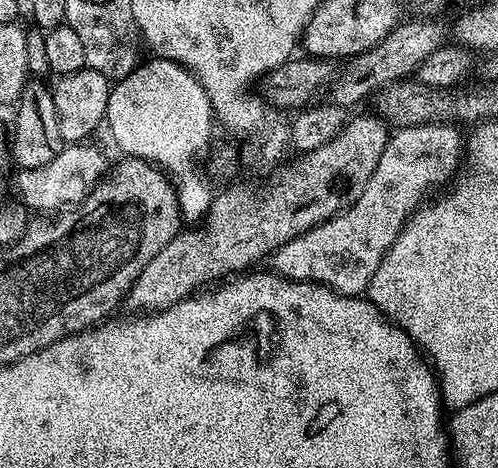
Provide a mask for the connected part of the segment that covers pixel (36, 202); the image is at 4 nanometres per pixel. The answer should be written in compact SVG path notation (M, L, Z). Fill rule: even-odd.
M91 142L69 144L47 165L37 169L20 171L18 199L32 213L54 214L62 212L83 201L88 192L95 189L96 184L108 175L107 160L99 148L94 148ZM43 212L43 213L39 213Z

